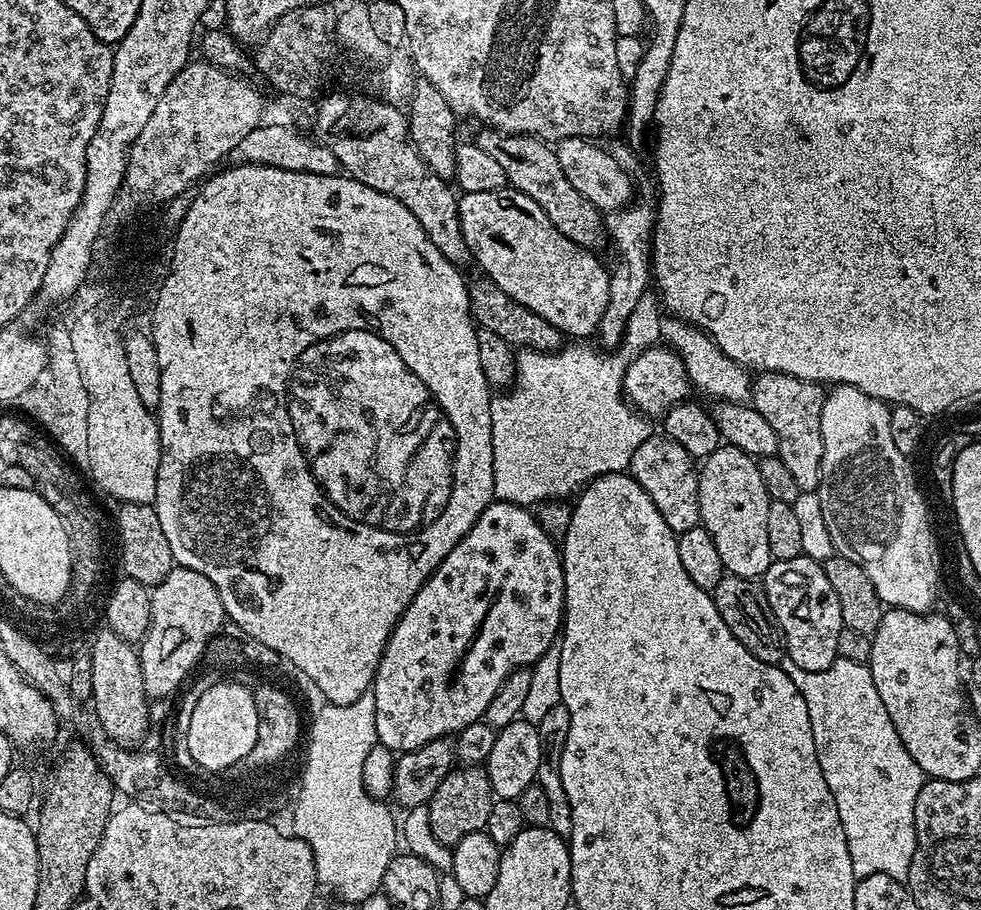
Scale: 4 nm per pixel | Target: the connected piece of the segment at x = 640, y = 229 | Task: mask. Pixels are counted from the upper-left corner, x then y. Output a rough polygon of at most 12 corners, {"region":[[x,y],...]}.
{"region":[[633,202],[606,216],[616,251],[599,347],[615,350],[649,291],[654,208]]}

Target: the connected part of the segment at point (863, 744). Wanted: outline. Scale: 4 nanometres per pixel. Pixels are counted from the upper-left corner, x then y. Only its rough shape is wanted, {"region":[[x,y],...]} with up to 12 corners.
{"region":[[867,664],[779,665],[810,710],[850,862],[907,881],[910,758]]}

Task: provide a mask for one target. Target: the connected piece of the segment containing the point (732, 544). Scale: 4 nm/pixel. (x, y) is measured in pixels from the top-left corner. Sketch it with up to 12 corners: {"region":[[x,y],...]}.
{"region":[[721,446],[698,475],[700,524],[725,573],[773,558],[759,463]]}

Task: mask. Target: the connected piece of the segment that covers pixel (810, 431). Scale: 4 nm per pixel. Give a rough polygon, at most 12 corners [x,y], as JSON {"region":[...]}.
{"region":[[781,372],[753,379],[801,492],[822,478],[825,385]]}

